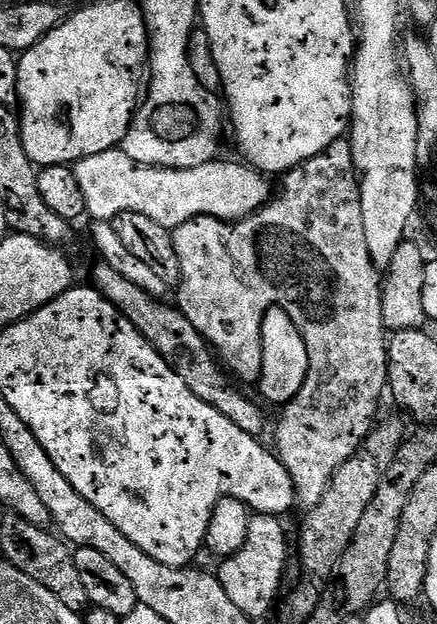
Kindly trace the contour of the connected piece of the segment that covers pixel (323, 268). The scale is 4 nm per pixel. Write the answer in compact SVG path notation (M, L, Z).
M335 142L327 149L323 149L323 153L303 161L295 169L286 171L280 183L281 196L278 199L277 196L270 198L266 206L262 207L256 215L250 215L247 219L226 221L204 215L172 228L173 244L175 245L175 253L179 253L179 267L181 269L181 281L175 287L175 291L177 291L175 306L177 310L185 314L187 321L191 321L191 325L195 325L195 329L199 329L201 336L209 342L210 347L215 349L220 362L242 384L251 383L253 385L258 382L260 333L263 328L264 315L267 311L272 307L282 307L298 327L303 341L306 342L307 357L310 358L309 372L298 395L294 400L285 404L280 412L282 415L277 425L278 448L276 447L276 450L279 452L281 464L285 466L291 481L295 485L297 503L300 506L303 505L305 509L310 509L315 505L319 505L319 501L323 501L323 493L327 493L333 475L361 448L362 441L369 436L369 432L375 426L375 420L378 418L378 416L376 417L377 410L381 407L381 398L384 395L386 398L387 395L389 386L389 344L387 342L387 328L383 321L383 305L381 304L383 275L379 268L373 264L371 249L367 249L367 232L364 231L363 221L361 220L363 217L361 180L355 169L355 161L348 142Z

